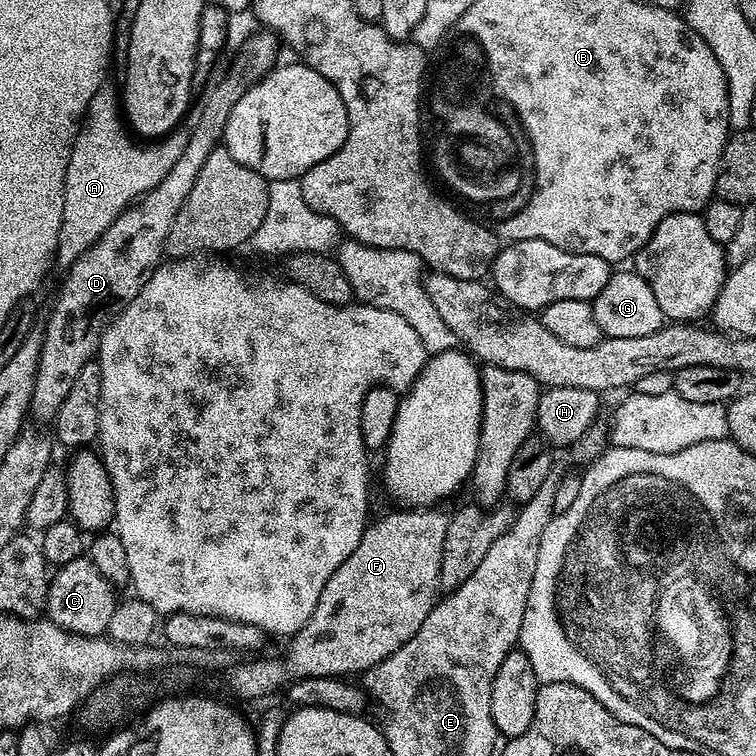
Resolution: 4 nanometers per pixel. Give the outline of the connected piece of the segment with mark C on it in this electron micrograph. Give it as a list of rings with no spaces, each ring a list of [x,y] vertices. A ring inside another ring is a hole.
[[[81,555],[76,560],[66,562],[57,567],[51,573],[48,582],[48,593],[44,599],[44,612],[47,619],[51,620],[64,631],[74,632],[80,636],[99,636],[107,633],[110,626],[110,614],[114,614],[118,603],[118,596],[115,596],[114,586],[102,574],[98,574],[98,566],[88,561],[87,555]]]

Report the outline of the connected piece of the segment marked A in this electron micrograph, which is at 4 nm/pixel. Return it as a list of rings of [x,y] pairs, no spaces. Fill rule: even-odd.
[[[105,86],[90,98],[90,106],[84,111],[76,140],[72,143],[66,170],[62,226],[58,230],[54,261],[57,269],[66,270],[76,262],[90,246],[94,246],[96,239],[106,231],[110,222],[114,222],[114,218],[118,218],[118,214],[158,186],[158,182],[170,172],[170,166],[178,162],[182,150],[186,150],[188,132],[180,131],[173,130],[151,142],[141,142],[130,135],[122,119],[117,89],[115,92],[111,86]]]

